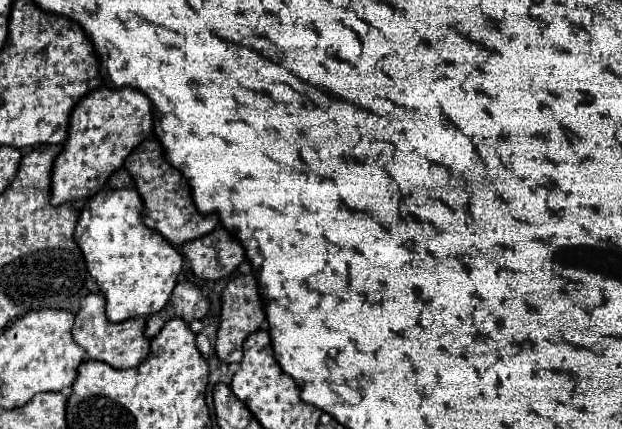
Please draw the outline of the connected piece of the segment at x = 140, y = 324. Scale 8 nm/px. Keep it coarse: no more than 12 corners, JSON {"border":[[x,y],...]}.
{"border":[[102,295],[82,297],[72,339],[118,369],[148,355],[146,319],[110,323]]}

